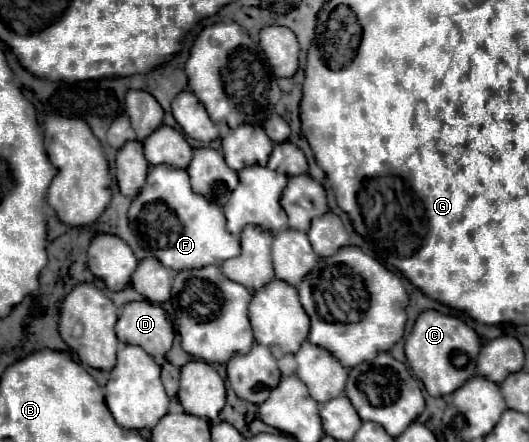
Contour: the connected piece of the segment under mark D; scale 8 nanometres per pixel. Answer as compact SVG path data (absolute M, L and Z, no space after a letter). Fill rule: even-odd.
M148 300L142 302L130 302L122 308L118 324L116 324L116 336L124 344L134 344L144 348L150 356L160 358L164 356L174 342L174 326L172 320L166 316L166 312L158 304L150 304Z

